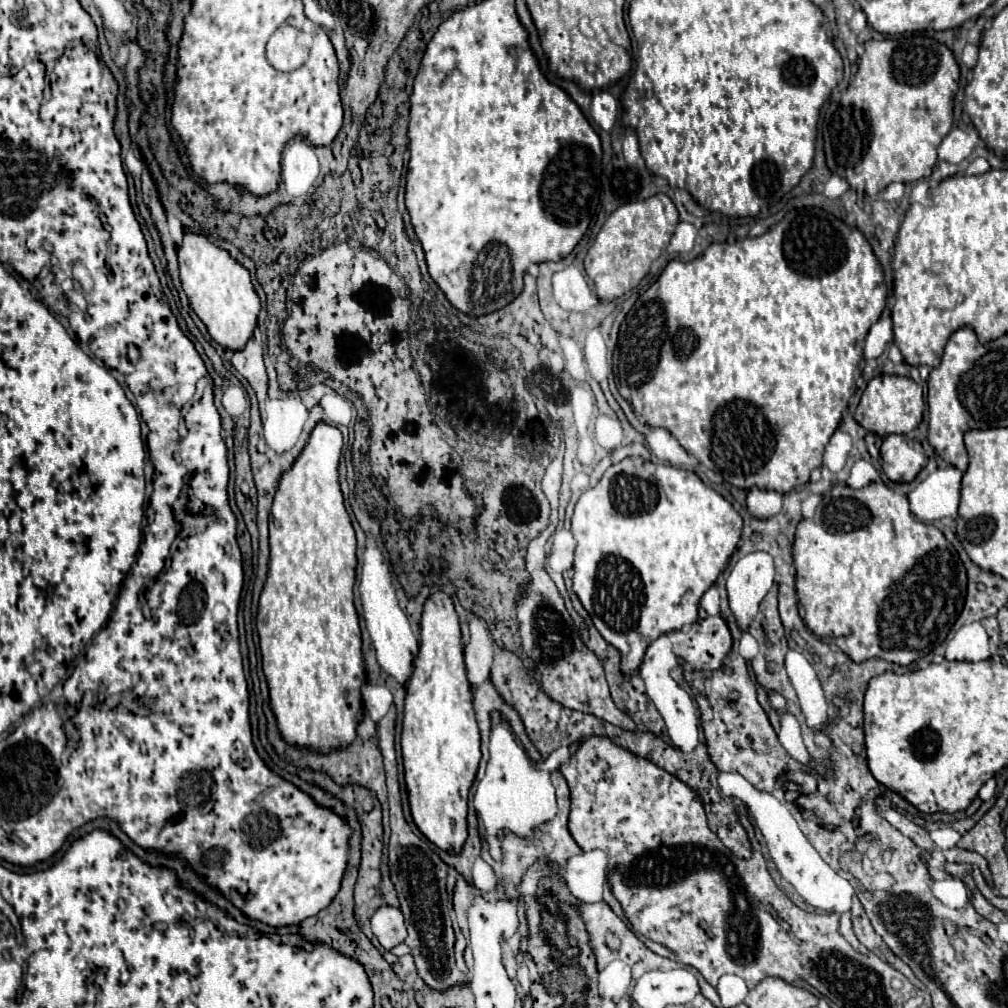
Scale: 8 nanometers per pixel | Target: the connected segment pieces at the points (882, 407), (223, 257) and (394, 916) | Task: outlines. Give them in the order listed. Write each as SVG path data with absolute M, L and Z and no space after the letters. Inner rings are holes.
M879 375L879 377L873 377L867 389L863 391L859 407L855 411L855 421L863 425L867 431L877 433L879 437L885 437L891 433L903 435L903 433L913 431L921 423L923 409L925 409L923 389L911 377Z
M185 233L183 247L179 251L179 271L189 305L205 323L213 341L229 351L243 349L257 327L257 315L261 311L261 301L251 285L249 271L231 259L227 251L195 233Z
M381 905L379 909L375 909L375 913L371 915L371 931L385 949L403 943L407 937L401 911L389 905Z

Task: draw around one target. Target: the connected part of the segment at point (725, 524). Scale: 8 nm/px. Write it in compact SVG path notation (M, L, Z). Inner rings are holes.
M633 457L611 465L601 481L579 497L571 519L571 533L577 539L573 589L575 593L591 593L591 597L579 599L603 639L621 651L623 673L637 673L645 649L661 633L683 629L697 621L699 599L727 567L729 555L735 551L743 529L743 519L733 505L707 487L693 471L669 467L669 479L677 479L679 491L669 489L665 493L649 465L651 463Z

